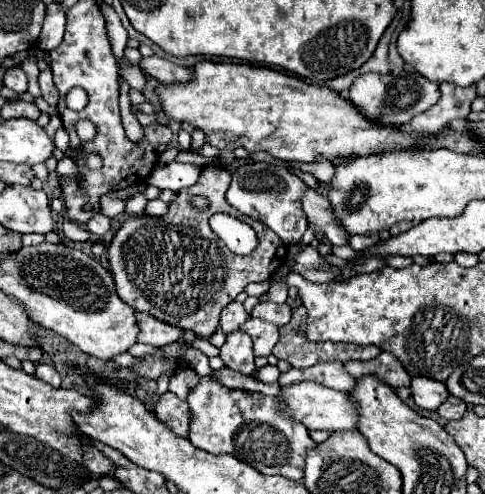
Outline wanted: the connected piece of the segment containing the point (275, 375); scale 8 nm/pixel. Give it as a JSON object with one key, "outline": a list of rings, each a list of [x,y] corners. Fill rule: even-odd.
{"outline":[[[265,365],[259,369],[259,379],[263,383],[277,383],[279,379],[279,369],[275,365]]]}

